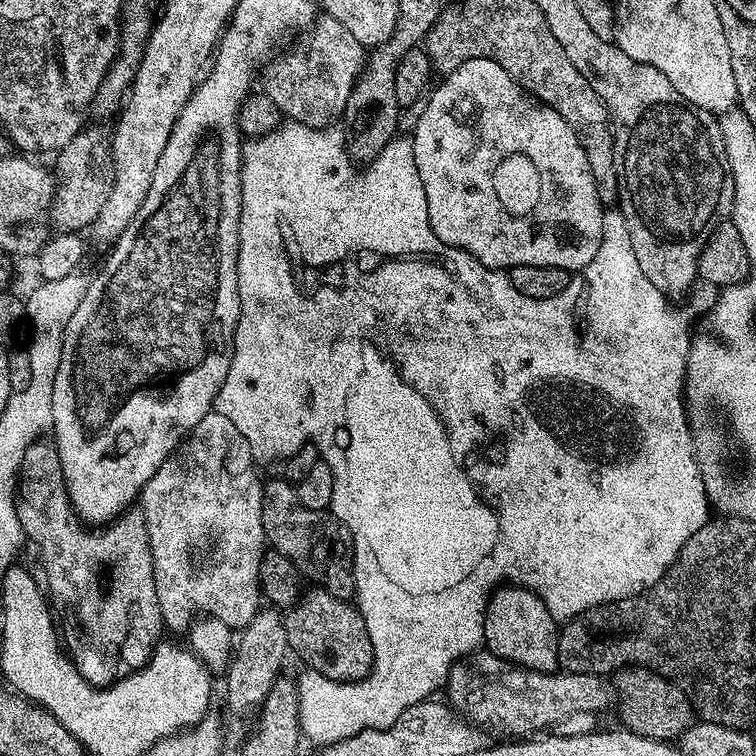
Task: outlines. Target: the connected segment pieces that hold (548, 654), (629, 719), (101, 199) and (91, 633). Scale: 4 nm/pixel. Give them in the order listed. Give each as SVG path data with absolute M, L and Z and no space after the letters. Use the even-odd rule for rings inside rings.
M501 586L489 596L484 611L483 647L498 658L509 660L519 668L529 668L535 672L556 672L558 668L556 648L559 646L559 638L558 621L552 617L550 610L546 610L542 598L535 596L528 588Z
M629 666L615 673L614 696L618 701L618 708L620 704L620 716L624 719L623 727L629 732L637 732L639 736L651 740L676 742L694 723L692 704L684 691L674 686L674 682L670 682L665 676L651 672L646 667Z
M92 126L85 127L83 132L78 133L72 141L68 143L65 148L60 149L59 152L55 153L54 160L56 160L56 168L54 167L54 172L57 177L59 177L56 194L54 197L54 224L60 232L80 232L81 230L87 229L91 225L92 219L98 214L98 210L102 210L102 206L106 202L106 198L110 194L112 189L112 161L110 159L110 144L106 139L106 134L104 138L104 132L100 128L92 128Z
M41 438L35 444L31 444L26 450L24 461L20 467L18 483L16 485L16 509L18 510L18 522L22 522L22 530L26 537L27 543L36 544L36 548L40 551L40 564L44 567L44 572L48 575L48 588L46 584L46 592L50 597L51 607L54 609L55 615L58 617L59 627L62 629L62 636L65 641L72 640L76 636L76 656L74 652L74 663L82 674L82 678L86 678L86 682L90 682L93 686L107 686L121 680L123 676L129 676L131 672L136 672L139 668L145 668L148 665L148 659L152 656L152 650L157 644L161 643L162 636L160 632L165 631L164 619L160 613L158 606L158 594L154 586L154 562L150 554L150 534L146 530L146 518L143 511L139 507L132 506L120 513L111 524L107 526L92 527L84 523L76 511L73 510L72 504L68 501L68 488L64 485L64 475L62 474L62 462L56 453L55 443L49 442L47 439ZM105 564L106 567L112 568L112 573L108 576L108 589L103 592L100 589L100 567Z

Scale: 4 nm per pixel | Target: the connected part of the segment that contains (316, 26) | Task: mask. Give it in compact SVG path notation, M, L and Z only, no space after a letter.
M327 14L321 15L307 29L304 38L301 44L293 43L287 49L288 60L276 58L267 65L262 76L263 91L289 121L323 128L343 113L366 67L366 49L342 22L338 22L338 18Z

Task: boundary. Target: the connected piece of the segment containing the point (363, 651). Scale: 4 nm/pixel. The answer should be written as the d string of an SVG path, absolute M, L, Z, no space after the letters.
M312 586L287 609L283 622L289 649L297 652L301 662L311 671L331 680L349 681L362 680L371 670L370 638L360 620L359 610L345 597L336 596L323 586Z

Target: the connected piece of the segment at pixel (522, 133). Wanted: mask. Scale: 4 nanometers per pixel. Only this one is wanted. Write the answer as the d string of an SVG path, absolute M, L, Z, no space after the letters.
M474 58L470 62L462 62L453 72L447 73L444 80L431 89L430 95L424 102L425 110L420 115L417 126L410 132L412 149L414 150L414 166L418 166L418 178L422 178L422 190L426 190L426 206L432 229L436 237L450 246L468 252L482 266L497 270L507 270L514 266L558 266L567 272L575 273L598 254L598 246L602 242L602 218L606 211L600 203L598 190L594 182L594 174L590 172L590 162L586 160L586 150L582 150L582 142L578 142L578 134L550 106L546 106L535 96L531 96L521 88L498 62L490 58Z

